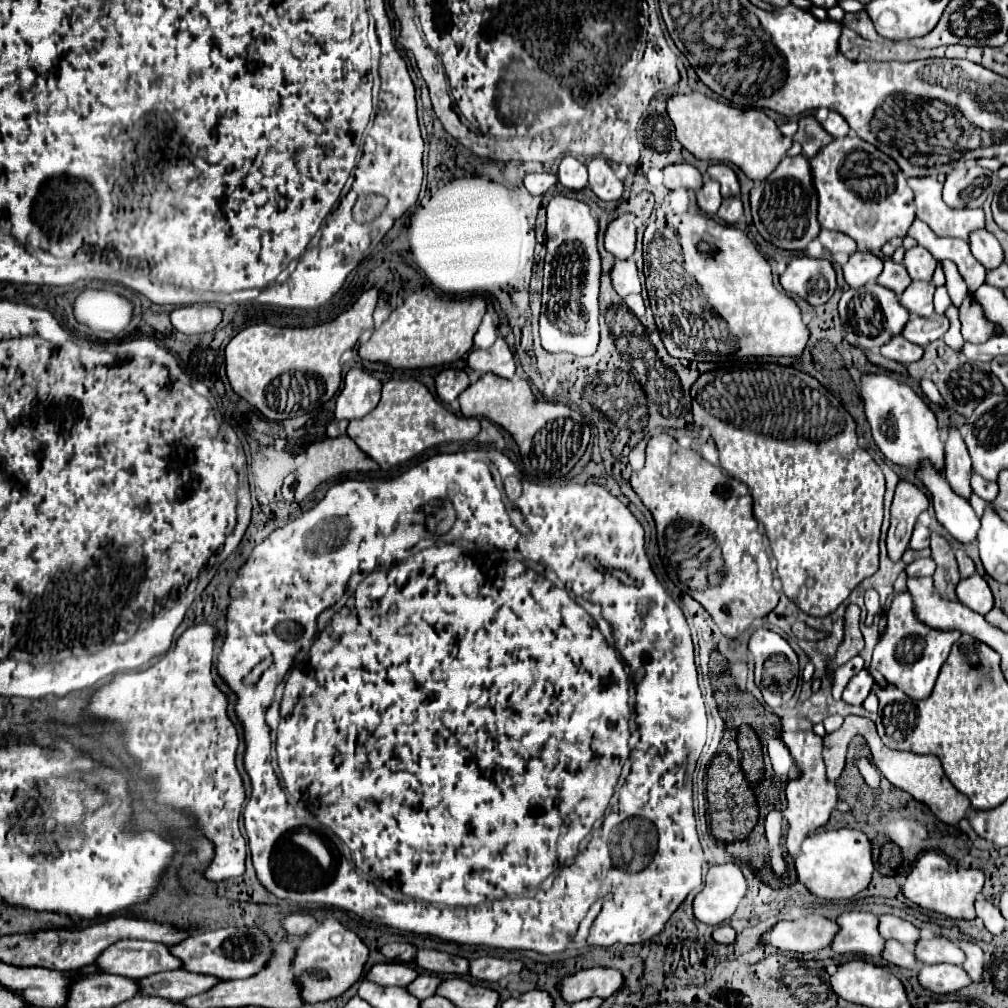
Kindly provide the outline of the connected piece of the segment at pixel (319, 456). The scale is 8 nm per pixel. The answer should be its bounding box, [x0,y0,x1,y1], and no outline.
[283,435,379,503]

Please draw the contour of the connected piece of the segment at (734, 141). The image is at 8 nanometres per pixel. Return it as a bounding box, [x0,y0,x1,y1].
[667,93,793,181]

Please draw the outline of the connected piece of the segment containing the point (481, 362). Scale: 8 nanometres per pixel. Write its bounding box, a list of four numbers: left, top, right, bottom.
[467,337,515,379]

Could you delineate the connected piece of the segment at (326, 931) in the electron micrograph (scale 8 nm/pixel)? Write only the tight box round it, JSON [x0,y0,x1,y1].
[295,917,369,1003]

